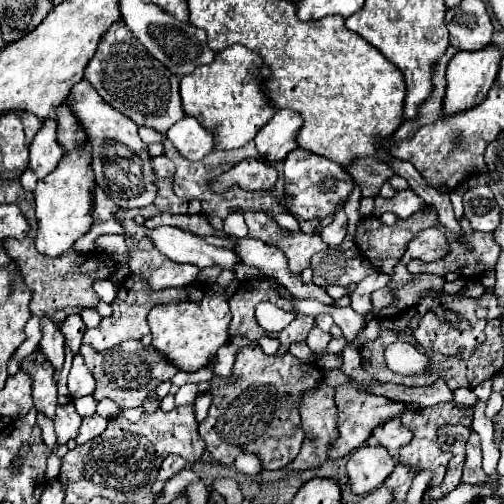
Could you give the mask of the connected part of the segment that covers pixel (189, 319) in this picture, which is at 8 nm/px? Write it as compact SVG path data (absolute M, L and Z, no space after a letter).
M216 283L206 289L202 301L184 301L176 305L156 305L148 313L148 325L152 331L152 345L166 355L182 371L198 371L204 367L212 355L228 341L228 323L230 307L224 295L224 289Z

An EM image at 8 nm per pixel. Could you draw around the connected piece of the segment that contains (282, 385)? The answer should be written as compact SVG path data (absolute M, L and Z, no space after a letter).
M250 345L236 353L232 377L234 381L222 375L212 375L210 379L212 405L206 421L198 427L206 451L224 465L232 465L242 451L254 451L264 461L264 469L286 467L294 461L306 437L300 417L302 397L322 385L324 371L314 363L306 365L290 353L276 357L266 355L258 345Z

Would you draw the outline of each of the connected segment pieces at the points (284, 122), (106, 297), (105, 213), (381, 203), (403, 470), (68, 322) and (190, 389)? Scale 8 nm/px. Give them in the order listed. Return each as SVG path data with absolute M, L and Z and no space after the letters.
M280 109L274 117L256 133L254 143L258 153L266 161L284 161L286 155L296 149L296 131L302 125L302 117L296 111Z
M94 279L94 291L104 303L112 303L116 297L116 285L108 279Z
M96 185L96 189L94 189L94 209L92 209L94 223L108 221L108 219L114 219L114 217L116 217L114 201L108 197L108 193L100 185Z
M404 189L398 191L392 199L382 199L376 197L376 207L374 207L374 215L380 217L382 213L392 212L398 219L408 219L414 215L416 211L420 211L426 203L422 203L422 199L418 199L418 195L412 189Z
M396 465L396 469L388 475L388 479L384 481L384 487L390 487L392 495L394 495L394 501L400 503L406 499L406 493L410 489L410 483L414 479L414 473L410 471L410 467L404 467L404 465Z
M70 315L70 317L66 317L66 319L62 321L60 333L62 333L62 337L66 337L64 345L70 349L70 353L72 353L72 355L76 355L76 353L78 353L84 331L86 331L86 327L84 327L84 323L82 323L82 317L80 317L80 315Z
M186 384L182 386L175 395L176 406L193 404L198 393L199 390L196 384Z

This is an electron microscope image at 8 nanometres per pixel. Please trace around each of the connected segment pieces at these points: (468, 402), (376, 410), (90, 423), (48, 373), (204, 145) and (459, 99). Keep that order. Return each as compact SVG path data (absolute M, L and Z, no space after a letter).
M458 389L458 391L454 391L454 401L456 401L458 405L468 407L468 409L474 409L476 403L478 403L476 395L474 395L470 389Z
M342 385L336 389L336 407L338 407L338 431L340 431L340 437L338 441L332 445L330 449L330 459L338 459L338 457L344 457L348 455L350 451L354 451L360 443L364 443L372 429L376 425L382 425L394 417L400 417L404 411L406 411L406 403L394 403L386 397L378 397L378 395L368 395L368 393L358 393L356 389L348 387L348 385Z
M94 413L92 417L82 419L82 425L80 425L80 431L78 431L76 443L80 445L80 443L86 443L86 441L90 441L90 439L98 437L98 435L106 429L106 425L108 425L108 419L100 417L98 413Z
M34 351L32 355L28 355L22 361L22 371L28 371L28 375L32 377L32 399L34 399L34 407L46 415L48 419L54 419L54 411L56 411L56 379L54 379L54 367L50 367L50 361L46 359L46 355L42 351Z
M190 115L174 123L166 133L166 137L174 143L178 153L188 161L200 161L204 155L212 151L212 145L214 145L212 133L202 129L202 125Z
M488 45L482 51L458 51L454 59L450 59L450 65L446 67L446 95L442 103L444 119L450 119L450 115L458 115L458 111L478 107L478 103L486 99L492 83L496 81L500 59L502 59L502 53L494 45Z

